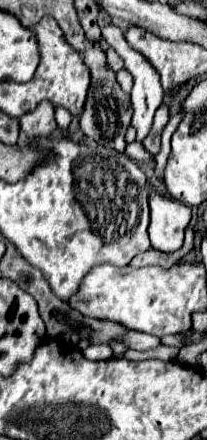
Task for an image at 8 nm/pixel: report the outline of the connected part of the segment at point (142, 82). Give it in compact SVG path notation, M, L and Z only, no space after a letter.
M107 25L101 29L103 37L109 41L109 45L121 55L125 61L125 69L133 75L133 91L131 91L131 105L133 105L133 127L137 129L137 139L143 141L153 125L153 115L157 107L163 103L163 87L159 81L159 73L155 73L155 67L131 45L125 41L125 35L119 27Z

